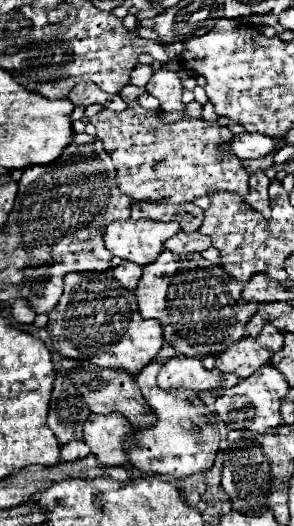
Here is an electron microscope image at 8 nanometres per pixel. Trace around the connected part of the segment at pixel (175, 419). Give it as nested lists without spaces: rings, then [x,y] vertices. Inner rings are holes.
[[[150,362],[136,374],[136,382],[142,388],[142,396],[152,408],[156,422],[148,428],[134,430],[124,442],[130,462],[142,472],[172,474],[176,478],[186,478],[196,472],[212,468],[214,456],[220,448],[220,430],[214,424],[214,412],[204,404],[192,390],[162,390],[156,384],[156,374],[160,370],[158,362]]]

